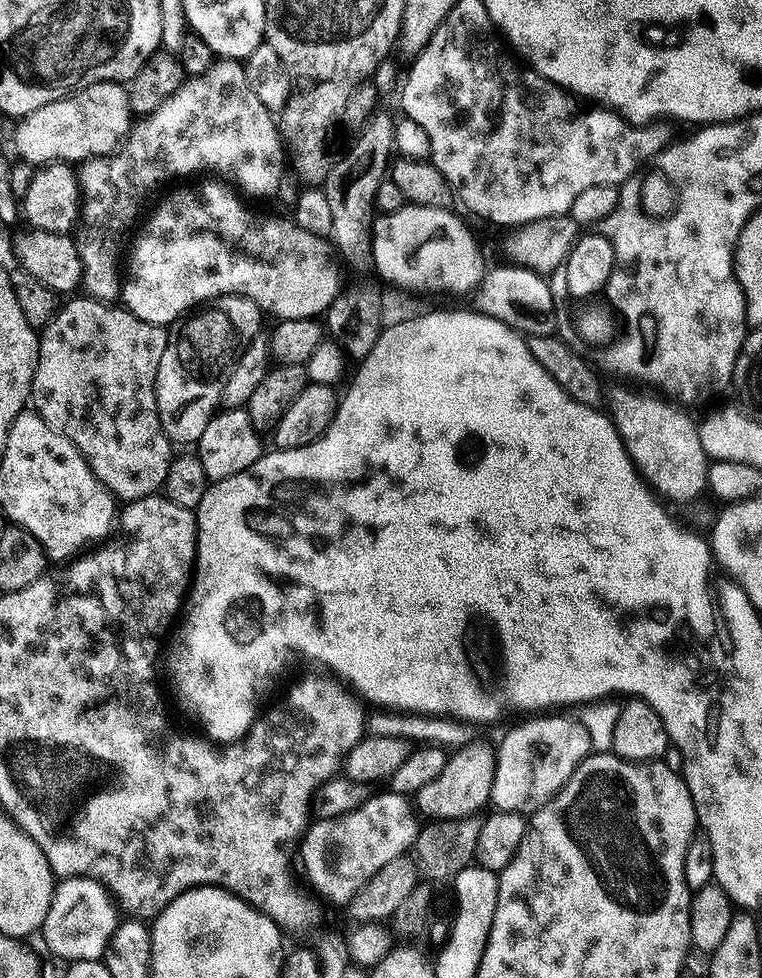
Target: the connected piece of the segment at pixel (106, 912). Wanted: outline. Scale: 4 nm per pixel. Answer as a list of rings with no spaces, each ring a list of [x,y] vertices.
[[[70,876],[61,879],[57,883],[56,890],[52,894],[50,910],[44,919],[42,937],[44,944],[56,956],[61,956],[64,962],[74,960],[100,960],[104,955],[106,946],[114,934],[118,923],[117,905],[114,903],[109,891],[104,885],[85,876]]]

